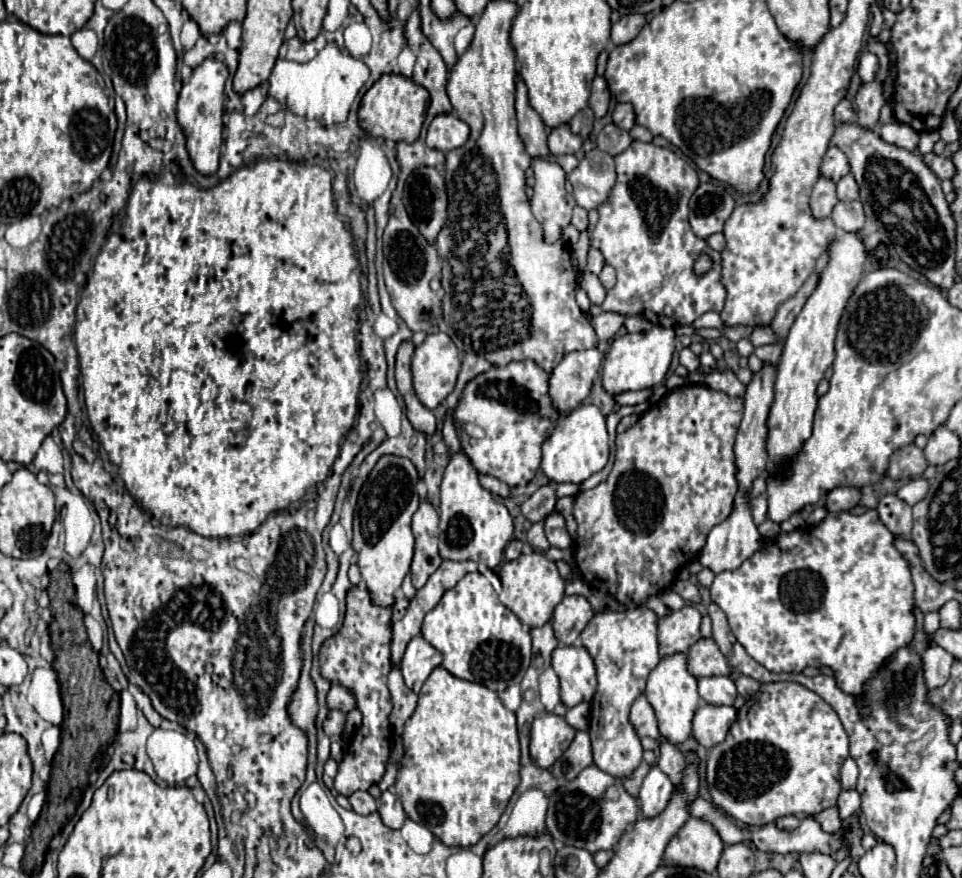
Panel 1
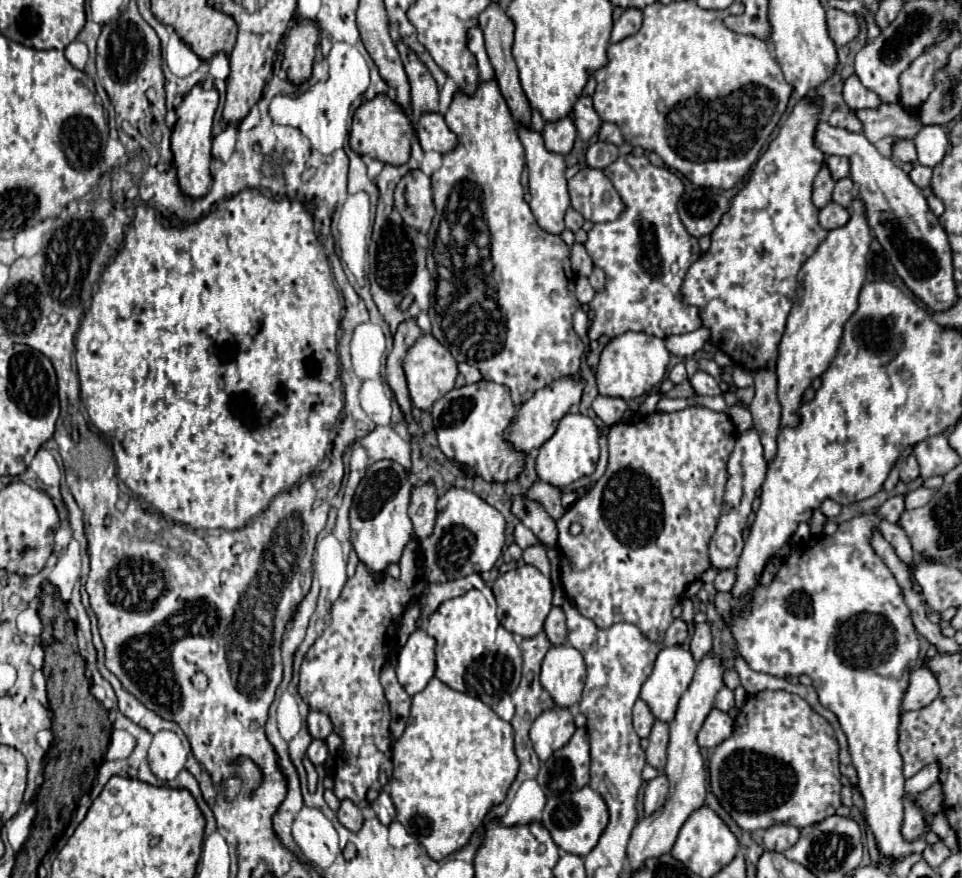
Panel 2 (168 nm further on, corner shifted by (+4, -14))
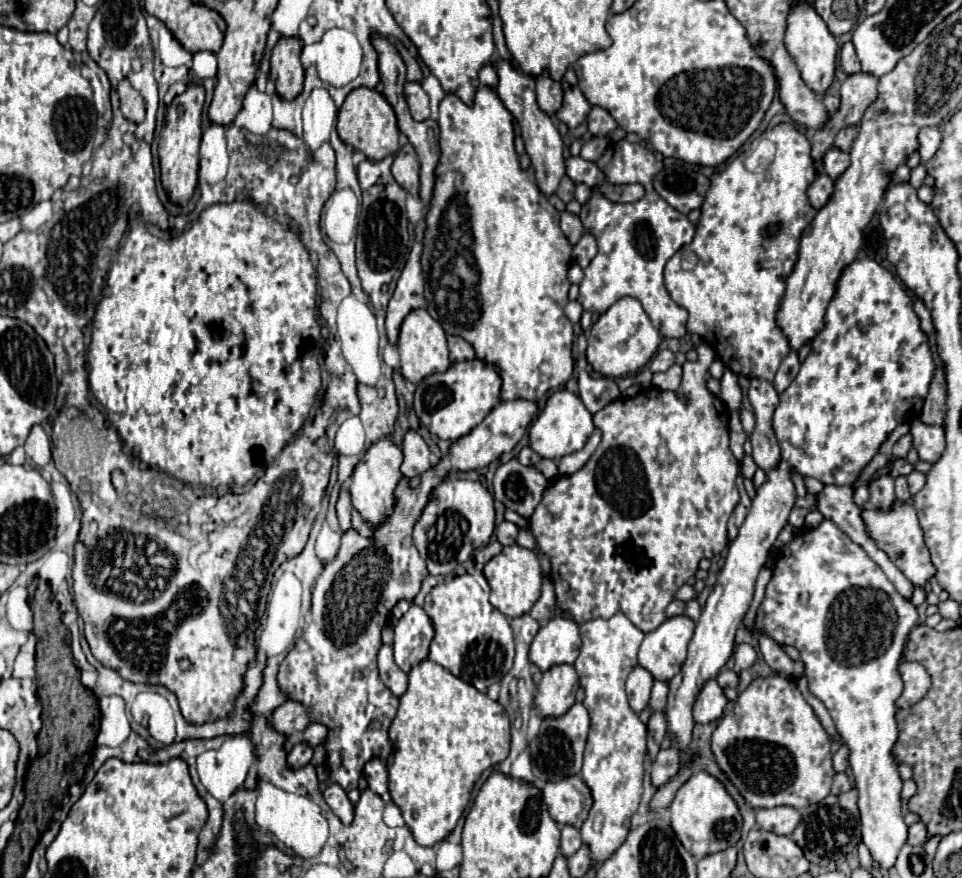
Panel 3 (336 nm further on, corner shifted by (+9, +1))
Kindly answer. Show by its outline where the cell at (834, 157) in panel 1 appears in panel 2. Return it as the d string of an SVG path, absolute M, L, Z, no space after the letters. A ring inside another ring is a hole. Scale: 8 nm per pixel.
M828 157L828 167L836 181L850 175L850 161L846 157Z

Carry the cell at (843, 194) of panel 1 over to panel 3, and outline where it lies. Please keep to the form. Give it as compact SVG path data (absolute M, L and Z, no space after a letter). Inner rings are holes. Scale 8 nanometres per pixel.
M831 148L823 158L823 166L825 166L825 174L831 176L833 180L837 180L849 168L849 154L845 154L837 148Z

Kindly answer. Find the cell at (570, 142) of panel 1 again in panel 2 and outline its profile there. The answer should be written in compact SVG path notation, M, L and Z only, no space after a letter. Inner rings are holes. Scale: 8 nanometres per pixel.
M564 117L564 119L558 119L558 121L546 121L542 137L544 137L544 143L550 151L566 155L574 145L576 127L574 127L570 117Z

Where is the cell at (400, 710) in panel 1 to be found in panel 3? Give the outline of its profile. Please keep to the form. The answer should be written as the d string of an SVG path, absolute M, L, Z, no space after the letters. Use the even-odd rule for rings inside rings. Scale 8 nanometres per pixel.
M383 644L379 650L379 674L383 684L399 698L407 690L407 674L393 662L391 646Z

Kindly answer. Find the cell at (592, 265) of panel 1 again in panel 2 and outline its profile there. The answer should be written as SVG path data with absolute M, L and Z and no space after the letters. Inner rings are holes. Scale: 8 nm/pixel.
M574 243L572 245L572 269L578 273L578 275L584 275L588 277L592 273L592 259L590 255L586 253L584 245L582 243Z

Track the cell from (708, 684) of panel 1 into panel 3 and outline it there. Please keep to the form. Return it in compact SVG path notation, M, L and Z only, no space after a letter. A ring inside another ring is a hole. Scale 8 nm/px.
M723 670L723 672L719 672L719 676L717 676L717 684L719 684L721 688L737 688L739 676L737 676L733 670Z

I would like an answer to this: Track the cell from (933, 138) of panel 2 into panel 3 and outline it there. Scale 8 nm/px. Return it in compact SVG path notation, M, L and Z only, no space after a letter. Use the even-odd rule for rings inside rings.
M937 126L921 128L921 132L919 132L919 156L921 156L923 164L927 160L931 160L931 156L937 152L939 144L941 144L941 130Z

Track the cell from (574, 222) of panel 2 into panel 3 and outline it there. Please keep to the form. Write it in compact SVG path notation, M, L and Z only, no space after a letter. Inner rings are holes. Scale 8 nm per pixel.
M567 176L561 180L561 184L559 184L559 188L557 188L557 196L559 196L565 204L569 204L569 202L575 198L575 184L573 184Z

